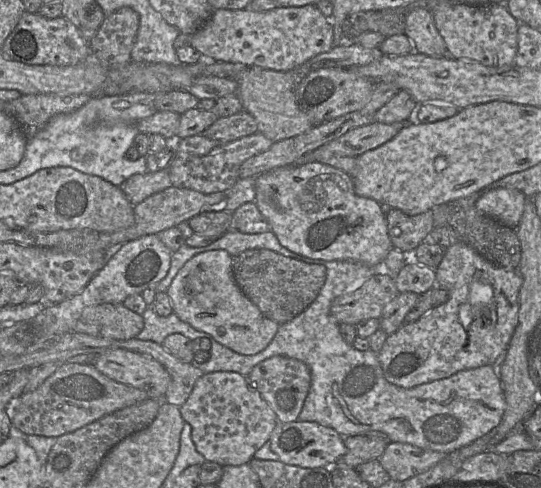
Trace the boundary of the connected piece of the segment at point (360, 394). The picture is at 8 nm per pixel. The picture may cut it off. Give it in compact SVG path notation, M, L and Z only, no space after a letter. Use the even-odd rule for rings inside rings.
M230 229L207 246L190 247L184 244L173 252L168 273L158 282L155 290L166 292L181 267L197 254L226 250L233 257L250 249L270 249L308 264L322 264L327 269L326 281L312 304L293 320L279 325L269 345L257 354L239 354L218 343L213 336L206 336L212 345L210 358L196 364L204 373L226 371L247 377L257 364L273 356L298 359L309 367L311 373L310 389L299 420L331 427L343 437L379 431L385 433L391 442L408 443L449 454L472 443L500 423L506 402L496 366L461 370L447 378L403 388L387 381L375 351L359 351L342 338L340 323L330 312L333 300L345 290L357 289L375 273L396 275L412 260L412 253L392 249L379 266L368 266L352 260L326 261L290 251L280 244L273 231L247 234Z

